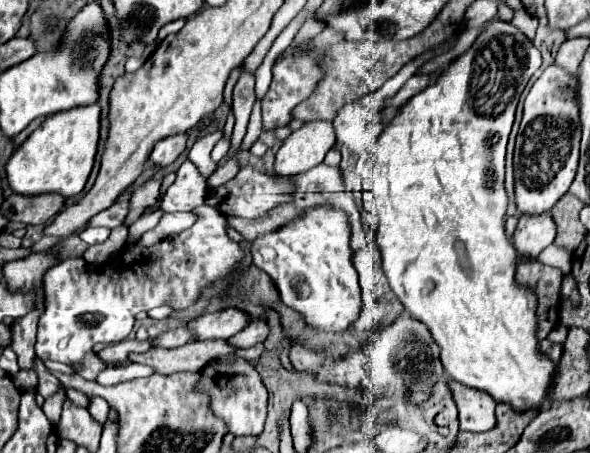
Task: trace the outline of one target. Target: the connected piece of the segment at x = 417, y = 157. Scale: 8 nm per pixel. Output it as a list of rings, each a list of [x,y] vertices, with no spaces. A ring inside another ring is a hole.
[[[492,18],[490,22],[486,22],[486,26],[480,30],[480,34],[472,42],[472,46],[464,54],[454,58],[446,68],[442,68],[430,86],[426,86],[422,92],[412,96],[404,106],[400,106],[398,114],[384,126],[384,130],[376,142],[376,148],[374,148],[376,164],[374,164],[374,172],[372,172],[372,190],[370,190],[376,200],[378,220],[380,220],[378,230],[376,230],[376,244],[382,254],[382,270],[388,278],[392,292],[398,296],[402,306],[430,330],[434,342],[440,346],[440,362],[442,362],[446,374],[460,384],[490,392],[496,402],[508,402],[510,406],[514,404],[514,408],[518,408],[518,410],[526,410],[526,408],[534,408],[534,406],[540,408],[548,400],[546,398],[548,386],[550,386],[552,374],[556,370],[556,364],[538,352],[538,340],[536,340],[536,304],[538,302],[530,288],[516,284],[514,272],[516,272],[516,256],[518,254],[514,250],[514,244],[504,234],[504,216],[506,216],[506,202],[508,202],[508,196],[504,190],[506,142],[508,142],[508,134],[510,134],[510,128],[514,122],[518,98],[520,98],[522,90],[526,88],[530,76],[540,68],[540,64],[542,64],[540,50],[514,24],[500,20],[500,18]],[[488,136],[496,136],[498,142],[488,144],[486,142]]]

